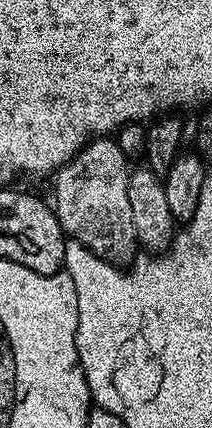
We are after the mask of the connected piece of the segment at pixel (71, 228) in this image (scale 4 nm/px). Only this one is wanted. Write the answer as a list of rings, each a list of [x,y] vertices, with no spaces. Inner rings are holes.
[[[94,138],[87,142],[64,167],[59,168],[53,177],[55,188],[52,209],[62,224],[65,235],[85,246],[87,252],[93,252],[102,260],[111,262],[123,262],[122,260],[126,259],[129,261],[135,255],[134,248],[136,249],[132,205],[128,202],[128,178],[131,171],[126,168],[126,164],[128,157],[120,150],[117,139]]]

